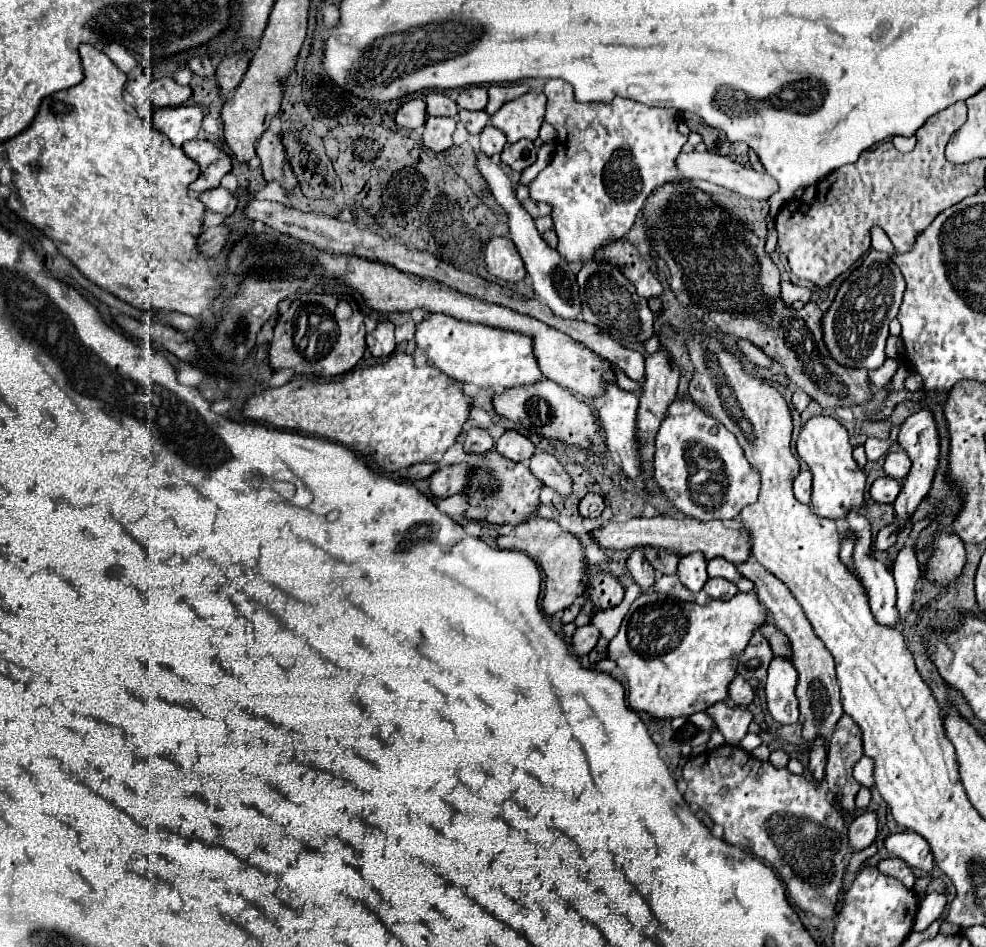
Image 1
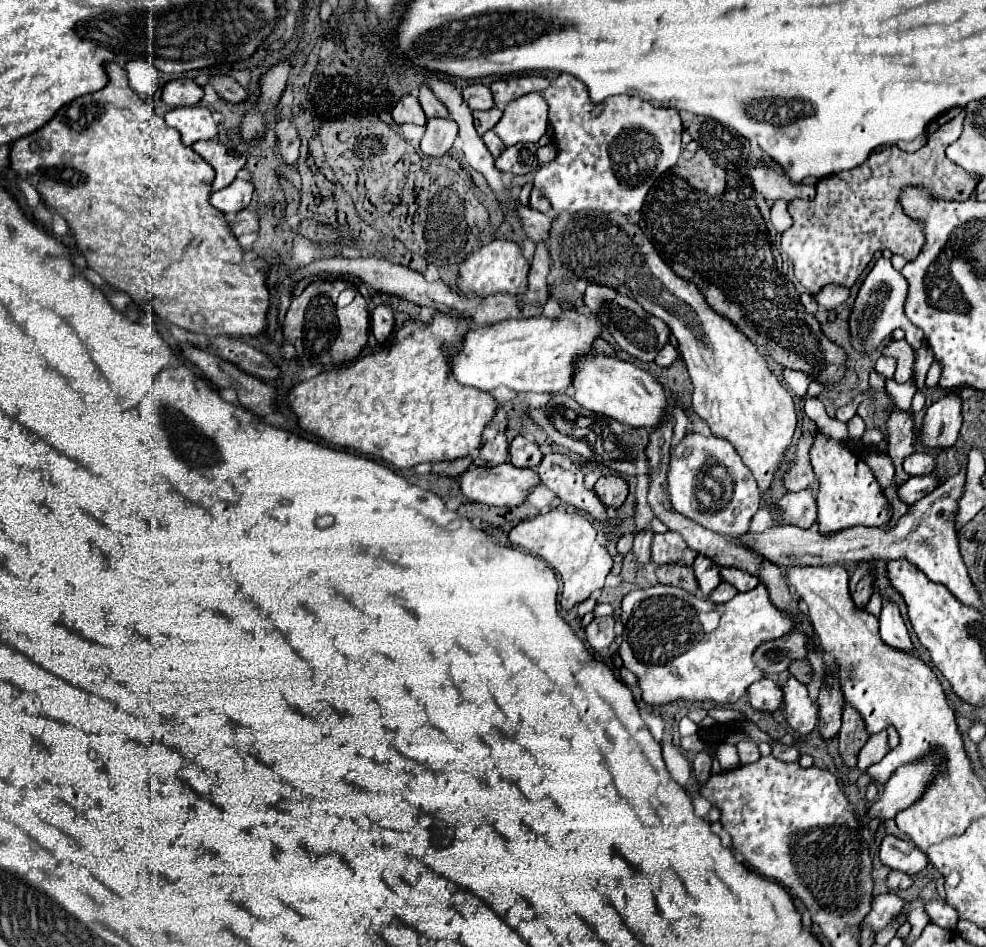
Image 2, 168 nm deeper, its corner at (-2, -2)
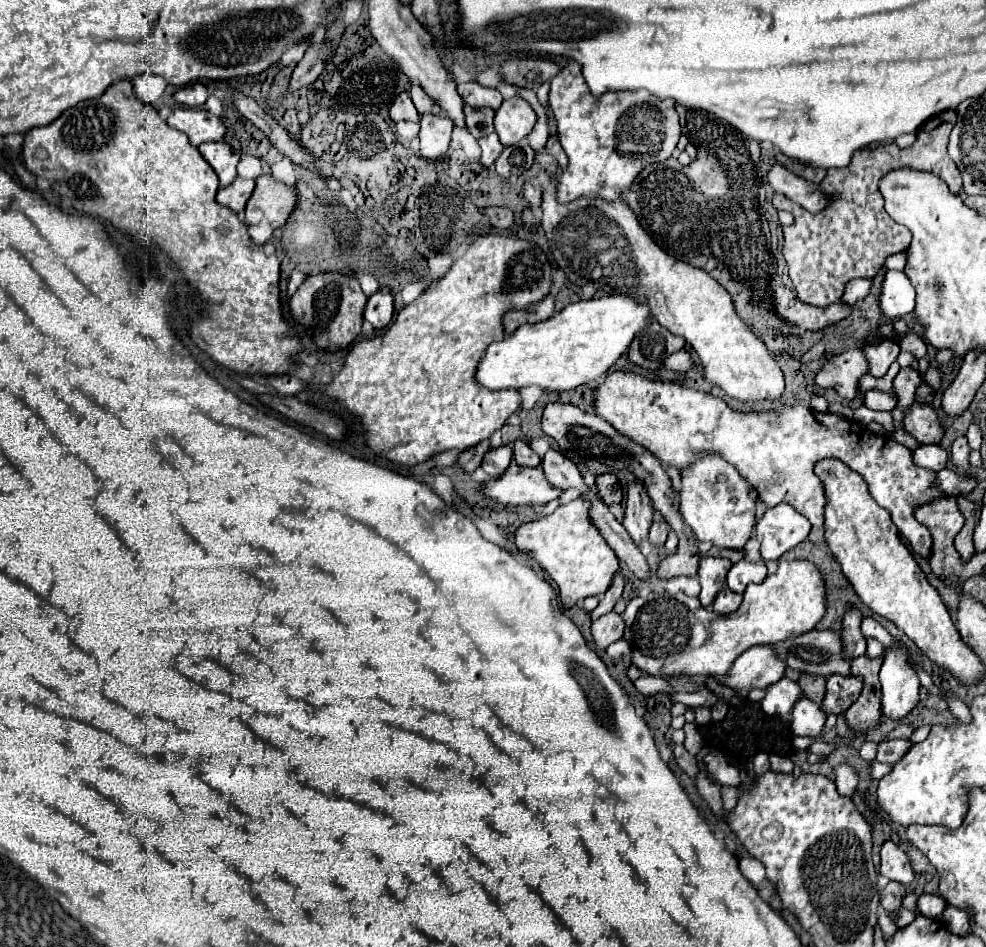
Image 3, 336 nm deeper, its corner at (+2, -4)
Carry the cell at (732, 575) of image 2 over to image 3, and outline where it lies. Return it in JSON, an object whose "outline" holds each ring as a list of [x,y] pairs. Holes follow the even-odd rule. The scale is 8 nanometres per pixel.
{"outline":[[[741,560],[741,562],[735,562],[727,574],[727,586],[737,592],[737,594],[743,594],[747,584],[755,582],[755,584],[761,584],[767,576],[767,568],[761,564],[761,562],[749,562],[749,560]]]}

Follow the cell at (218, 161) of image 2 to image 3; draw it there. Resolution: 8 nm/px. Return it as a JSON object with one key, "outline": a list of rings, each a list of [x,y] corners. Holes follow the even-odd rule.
{"outline":[[[217,140],[217,142],[205,142],[199,144],[197,150],[203,154],[203,158],[211,164],[211,168],[217,172],[219,176],[219,186],[225,188],[229,186],[235,176],[237,176],[237,162],[241,158],[239,150],[233,150],[227,142]]]}

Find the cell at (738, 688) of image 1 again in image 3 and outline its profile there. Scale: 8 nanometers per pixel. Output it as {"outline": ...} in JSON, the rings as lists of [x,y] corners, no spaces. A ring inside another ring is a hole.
{"outline":[[[781,678],[775,684],[769,684],[765,688],[765,698],[759,702],[761,710],[769,716],[777,714],[777,716],[785,716],[791,712],[793,704],[803,696],[801,688],[797,682],[789,680],[789,678]]]}

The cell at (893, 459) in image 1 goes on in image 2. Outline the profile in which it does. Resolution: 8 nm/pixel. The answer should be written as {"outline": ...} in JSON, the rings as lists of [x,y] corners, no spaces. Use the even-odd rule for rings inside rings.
{"outline":[[[911,454],[903,460],[903,468],[909,476],[921,476],[921,474],[931,474],[935,468],[935,458],[929,454]]]}

